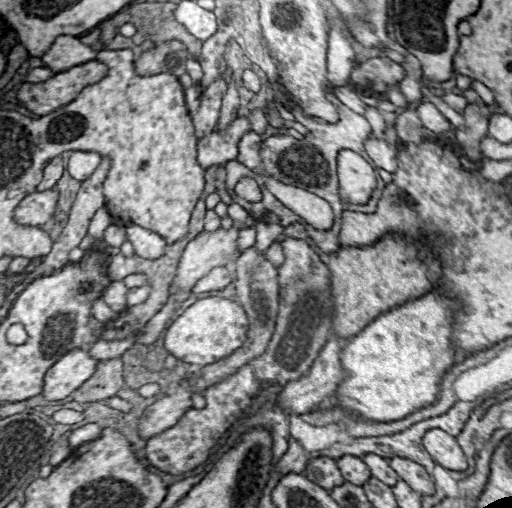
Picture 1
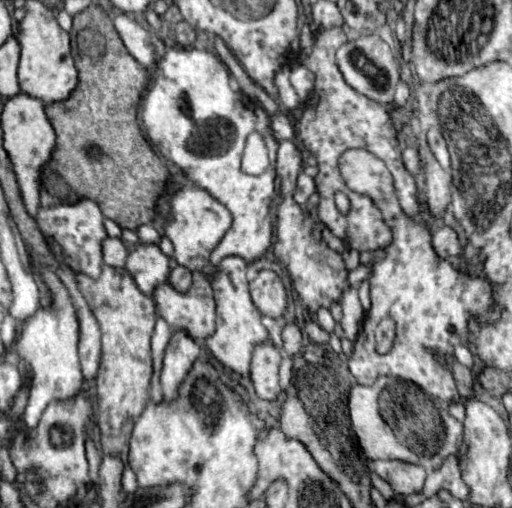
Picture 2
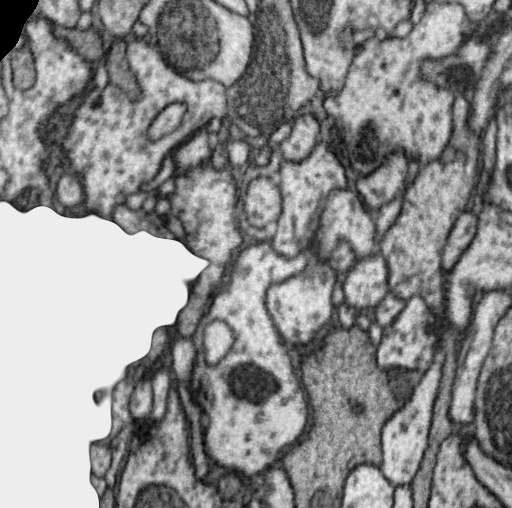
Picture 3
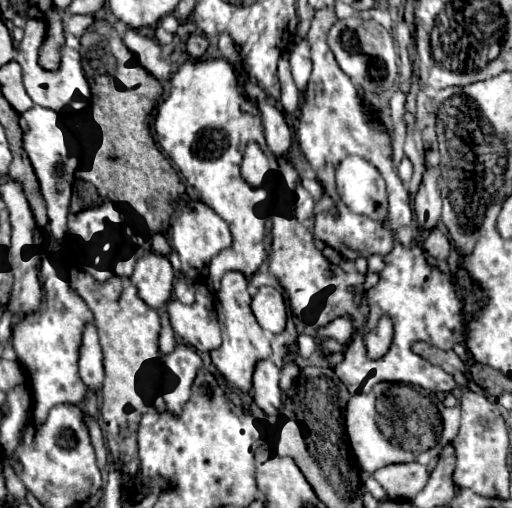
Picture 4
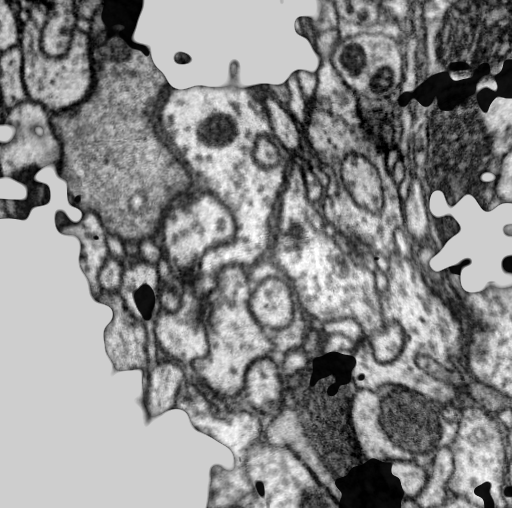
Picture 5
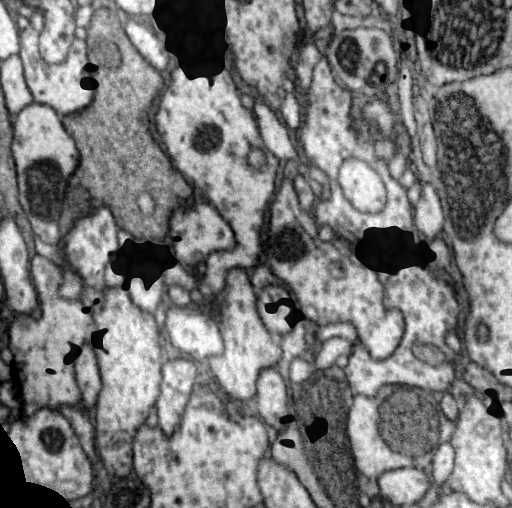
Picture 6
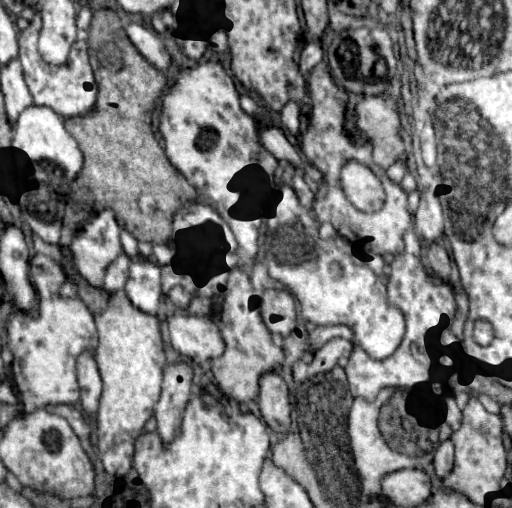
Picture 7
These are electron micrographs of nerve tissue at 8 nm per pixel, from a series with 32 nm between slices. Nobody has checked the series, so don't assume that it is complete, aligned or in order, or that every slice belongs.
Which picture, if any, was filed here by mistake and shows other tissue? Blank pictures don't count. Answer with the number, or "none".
1

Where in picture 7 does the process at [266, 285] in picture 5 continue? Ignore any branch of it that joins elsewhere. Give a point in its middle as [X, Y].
[277, 306]

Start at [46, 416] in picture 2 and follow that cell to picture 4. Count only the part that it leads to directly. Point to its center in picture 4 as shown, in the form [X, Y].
[60, 467]

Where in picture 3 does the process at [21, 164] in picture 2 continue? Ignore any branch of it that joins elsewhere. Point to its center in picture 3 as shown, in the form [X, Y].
[403, 442]

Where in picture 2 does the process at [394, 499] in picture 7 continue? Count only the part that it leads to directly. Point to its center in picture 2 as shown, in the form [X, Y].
[403, 478]

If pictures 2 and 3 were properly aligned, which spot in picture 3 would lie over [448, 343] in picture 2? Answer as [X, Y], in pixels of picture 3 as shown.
[107, 92]

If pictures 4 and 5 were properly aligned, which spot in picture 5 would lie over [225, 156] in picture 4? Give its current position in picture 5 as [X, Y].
[235, 140]

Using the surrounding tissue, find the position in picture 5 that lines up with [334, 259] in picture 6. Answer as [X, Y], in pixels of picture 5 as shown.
[337, 255]

